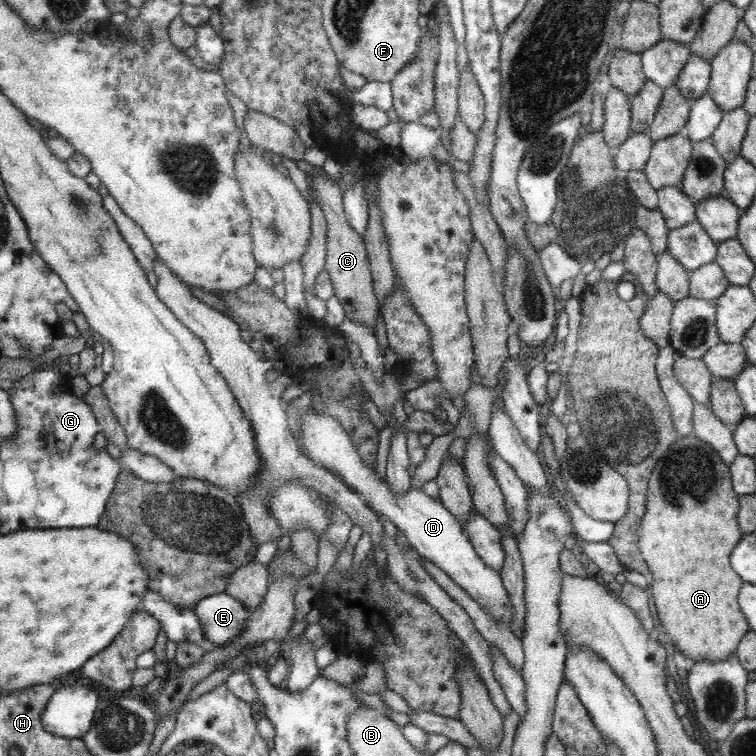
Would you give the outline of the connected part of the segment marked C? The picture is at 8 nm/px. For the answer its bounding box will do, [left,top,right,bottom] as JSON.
[308,175,380,333]

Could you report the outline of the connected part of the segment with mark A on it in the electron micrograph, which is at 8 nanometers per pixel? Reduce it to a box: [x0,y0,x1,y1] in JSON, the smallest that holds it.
[638,434,751,663]

